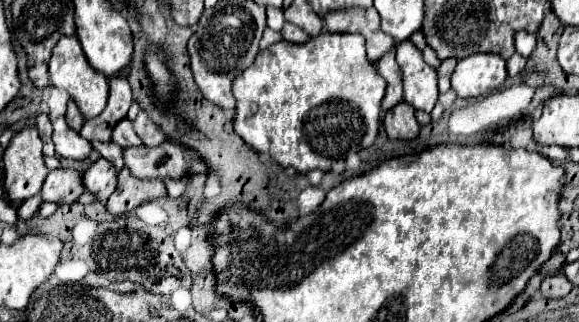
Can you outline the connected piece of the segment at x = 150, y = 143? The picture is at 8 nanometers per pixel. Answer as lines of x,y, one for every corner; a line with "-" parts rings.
144,111
138,113
138,117
134,121
134,131
136,131
136,135
142,139
142,143
146,147
156,147
156,145
166,141
164,133
150,121
150,117

